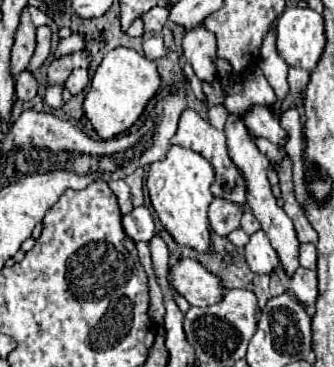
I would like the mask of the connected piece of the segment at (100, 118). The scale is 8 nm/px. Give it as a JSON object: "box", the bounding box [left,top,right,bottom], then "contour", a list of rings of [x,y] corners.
{"box":[83,47,161,139],"contour":[[[117,47],[109,51],[97,67],[83,101],[83,113],[101,139],[111,139],[127,131],[141,117],[149,99],[159,91],[159,87],[161,77],[153,61],[133,49]]]}

